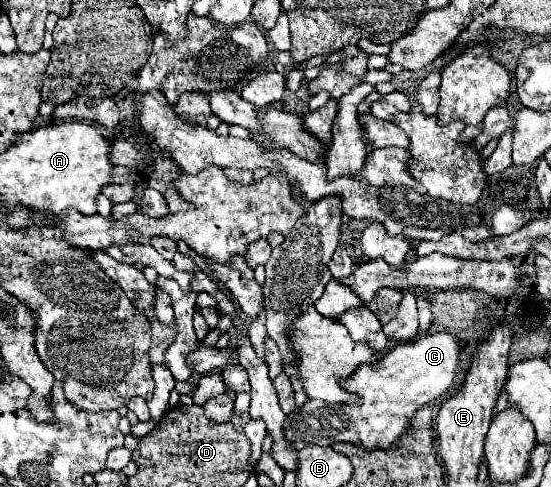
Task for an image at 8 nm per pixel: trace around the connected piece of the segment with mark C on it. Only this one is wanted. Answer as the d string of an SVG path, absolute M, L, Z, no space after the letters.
M451 333L423 335L417 341L397 345L375 365L363 365L349 379L341 381L345 391L357 393L361 397L359 403L307 401L301 411L295 411L285 419L285 437L289 441L305 441L317 445L349 441L363 443L367 449L387 449L397 437L401 437L401 433L409 429L409 423L417 409L439 399L453 387L461 349L463 343Z

